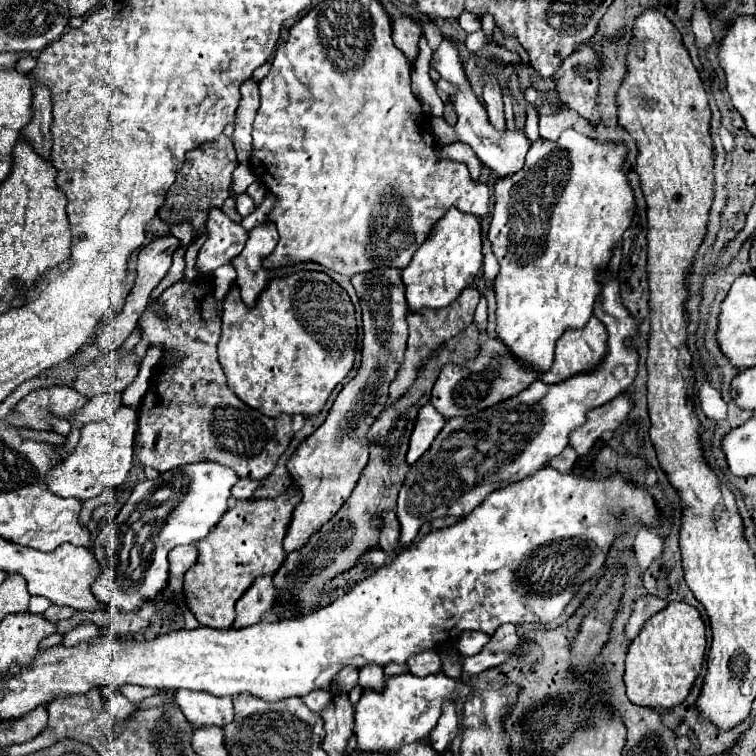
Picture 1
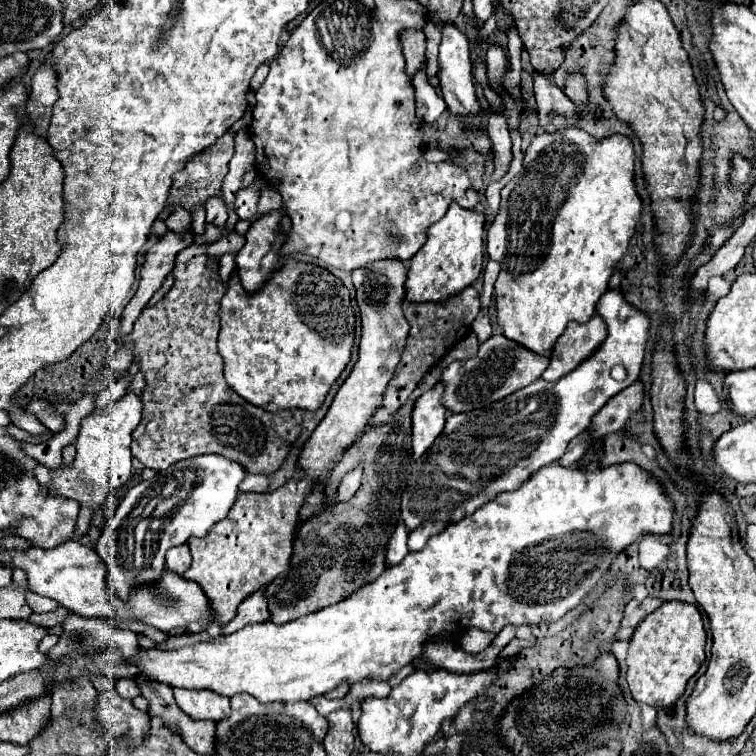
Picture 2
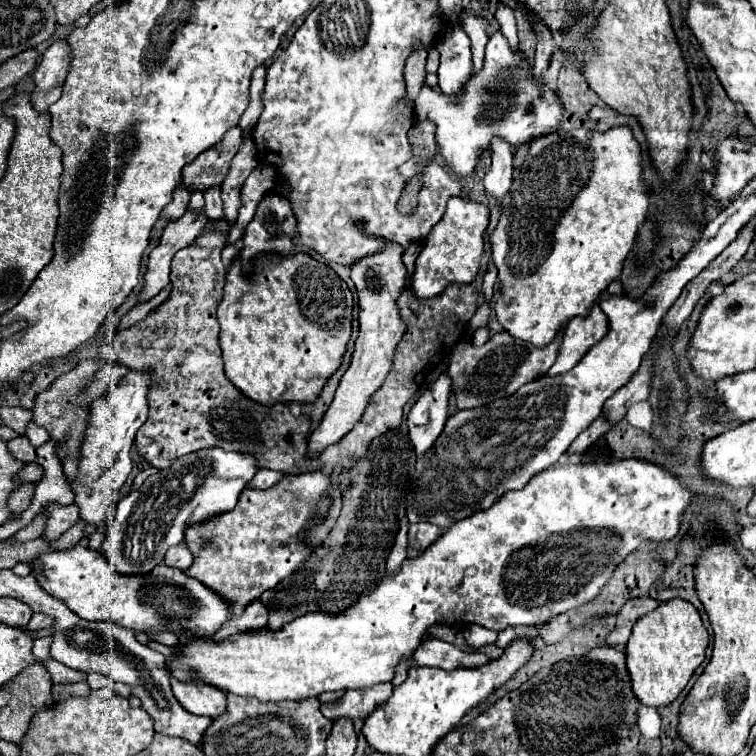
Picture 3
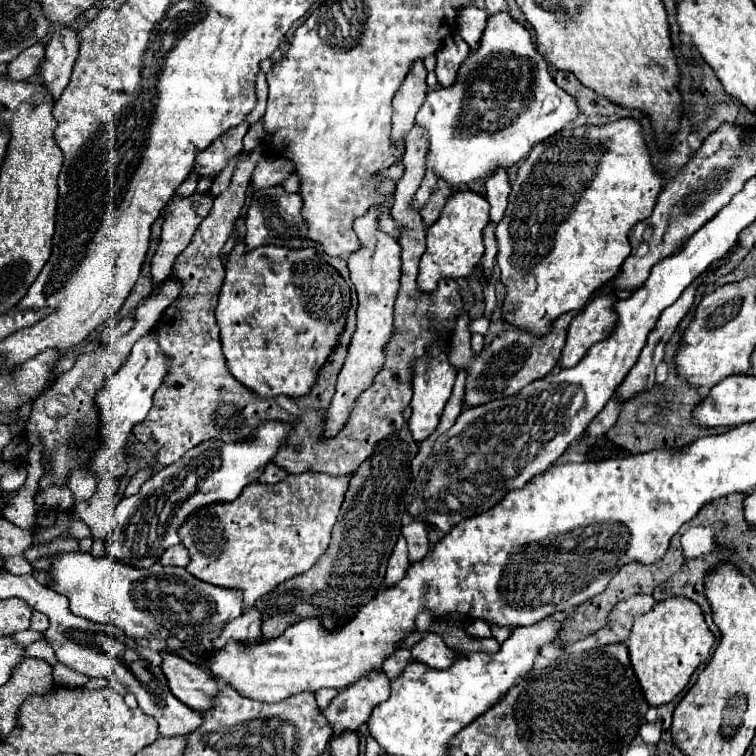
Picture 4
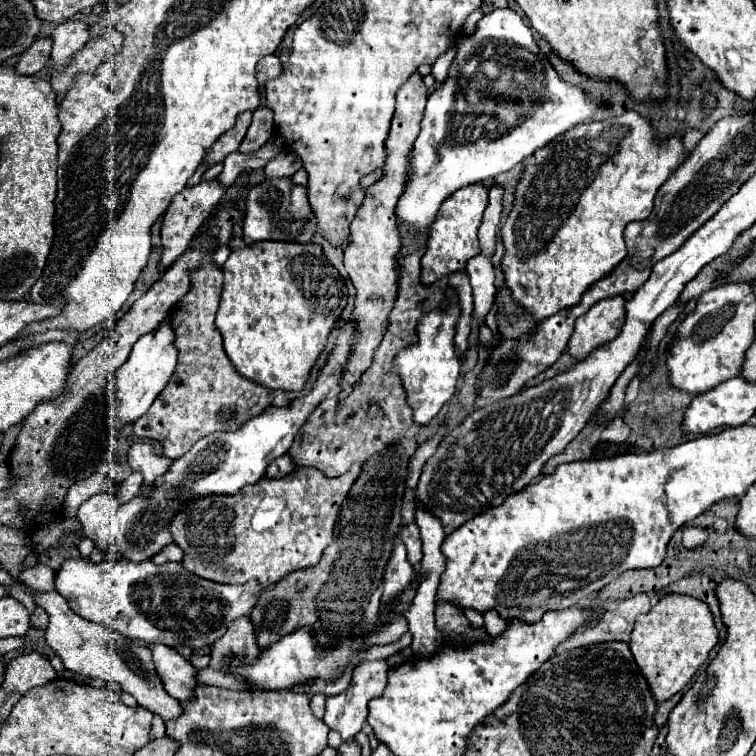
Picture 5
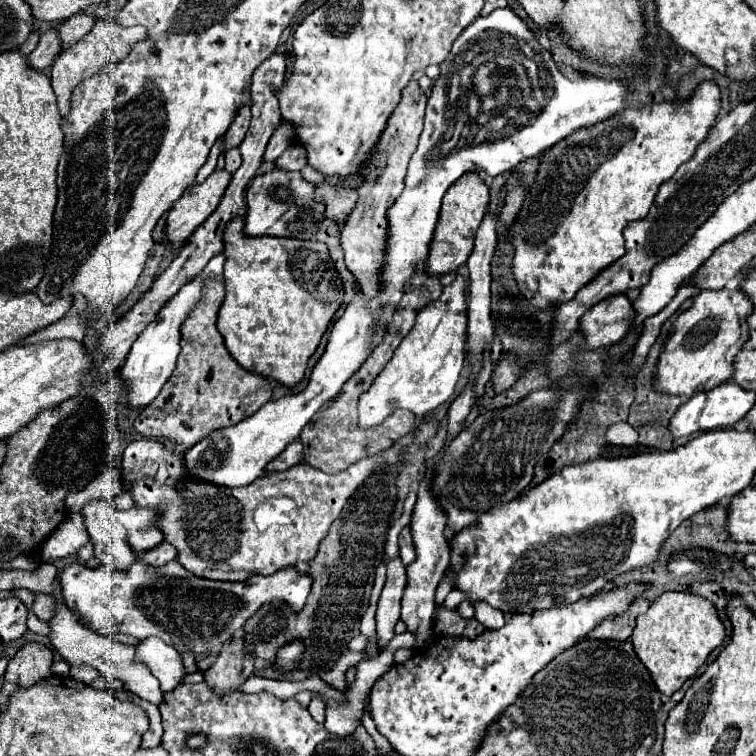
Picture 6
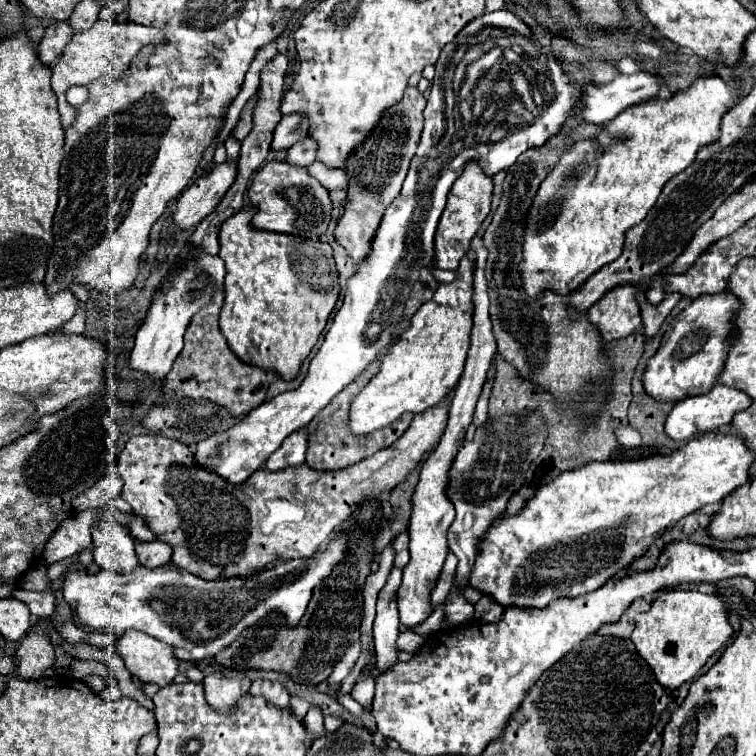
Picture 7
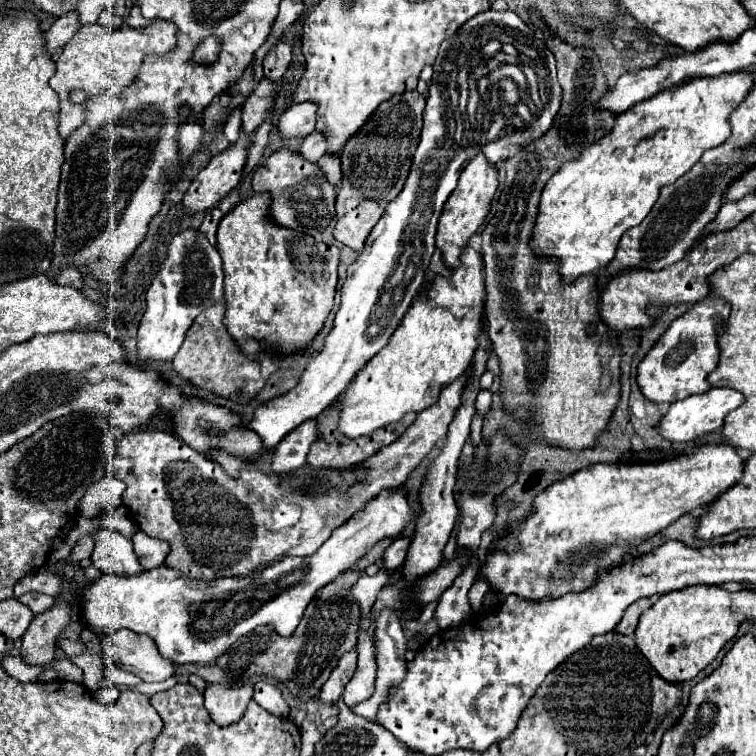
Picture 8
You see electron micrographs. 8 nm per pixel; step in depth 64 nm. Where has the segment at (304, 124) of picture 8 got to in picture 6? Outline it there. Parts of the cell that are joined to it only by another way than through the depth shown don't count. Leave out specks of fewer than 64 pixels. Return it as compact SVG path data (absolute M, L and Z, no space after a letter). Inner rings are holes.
M282 122L274 130L274 134L272 134L272 138L270 138L270 142L268 142L266 150L264 150L264 162L276 160L292 142L294 142L294 128L292 128L292 124Z

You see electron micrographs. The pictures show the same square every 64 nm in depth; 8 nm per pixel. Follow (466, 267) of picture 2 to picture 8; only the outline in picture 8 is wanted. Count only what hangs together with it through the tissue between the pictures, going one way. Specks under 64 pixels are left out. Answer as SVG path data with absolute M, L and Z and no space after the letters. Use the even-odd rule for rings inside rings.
M484 154L470 160L470 164L466 164L466 168L462 170L458 186L454 188L452 196L448 198L448 202L444 206L444 212L442 212L440 224L438 224L438 232L436 232L436 248L442 252L442 260L444 260L446 268L456 270L460 266L460 252L466 248L470 236L486 220L486 216L490 212L490 202L498 188L496 176L498 176L496 168L488 164Z

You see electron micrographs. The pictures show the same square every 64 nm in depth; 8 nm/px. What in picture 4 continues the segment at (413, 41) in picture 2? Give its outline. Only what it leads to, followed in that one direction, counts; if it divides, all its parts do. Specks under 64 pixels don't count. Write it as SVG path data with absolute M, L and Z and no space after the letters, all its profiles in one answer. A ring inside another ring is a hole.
M416 60L412 64L404 84L400 86L398 94L394 96L394 116L392 116L392 138L400 140L406 138L406 134L414 128L414 118L418 108L424 102L426 96L426 68L424 60Z

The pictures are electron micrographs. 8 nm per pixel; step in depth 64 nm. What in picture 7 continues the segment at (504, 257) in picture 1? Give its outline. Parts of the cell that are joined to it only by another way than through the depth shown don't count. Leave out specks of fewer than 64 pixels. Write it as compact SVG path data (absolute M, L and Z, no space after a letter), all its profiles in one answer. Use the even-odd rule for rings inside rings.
M720 76L698 78L688 90L676 92L670 100L654 98L634 104L620 112L612 122L604 124L598 136L570 144L556 162L556 168L548 170L548 176L540 184L532 208L528 210L522 260L518 264L526 294L534 300L546 290L566 296L580 288L602 266L614 262L622 254L626 230L646 218L646 212L660 196L662 186L672 176L686 170L702 146L718 140L720 120L736 100L738 90L738 84L724 82Z

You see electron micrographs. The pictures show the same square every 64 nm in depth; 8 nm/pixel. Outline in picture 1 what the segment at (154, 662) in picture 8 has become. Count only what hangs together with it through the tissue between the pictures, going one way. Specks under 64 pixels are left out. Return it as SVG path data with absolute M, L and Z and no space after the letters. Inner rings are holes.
M176 690L176 704L194 728L220 726L224 728L234 720L232 698L218 698L206 692Z

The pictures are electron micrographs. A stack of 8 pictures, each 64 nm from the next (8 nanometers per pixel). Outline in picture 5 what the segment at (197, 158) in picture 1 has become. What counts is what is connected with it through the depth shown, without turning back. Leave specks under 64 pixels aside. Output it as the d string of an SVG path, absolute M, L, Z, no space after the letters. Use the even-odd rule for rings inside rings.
M244 112L238 122L234 124L234 128L230 128L228 132L224 132L224 136L220 136L220 140L216 140L216 144L212 144L212 148L208 150L208 156L204 158L204 162L208 166L214 166L214 164L220 164L224 162L224 158L232 152L238 152L240 148L240 142L244 140L244 134L250 126L250 120L252 120L252 112Z

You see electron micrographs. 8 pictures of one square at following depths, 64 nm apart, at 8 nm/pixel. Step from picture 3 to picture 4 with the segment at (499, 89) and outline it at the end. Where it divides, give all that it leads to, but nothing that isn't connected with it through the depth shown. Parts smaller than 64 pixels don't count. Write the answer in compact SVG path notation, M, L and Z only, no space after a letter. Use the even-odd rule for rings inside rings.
M506 12L490 16L480 50L476 54L470 54L470 58L464 62L464 66L460 68L458 82L452 88L430 90L422 108L416 114L416 124L422 126L428 134L430 152L426 158L426 178L422 180L422 186L414 196L414 206L420 210L426 204L428 196L436 186L438 176L448 182L448 186L460 186L476 178L486 178L498 166L508 168L522 160L534 144L570 126L576 116L576 100L556 86L550 76L550 68L544 58L536 52L528 30L514 22L512 16ZM478 70L494 70L496 74L504 74L516 84L518 90L526 90L528 104L524 104L518 112L508 112L512 116L510 120L498 120L498 128L494 134L492 126L484 126L484 122L480 122L478 118L468 118L464 112L468 108L466 98L470 96L470 86L478 80Z

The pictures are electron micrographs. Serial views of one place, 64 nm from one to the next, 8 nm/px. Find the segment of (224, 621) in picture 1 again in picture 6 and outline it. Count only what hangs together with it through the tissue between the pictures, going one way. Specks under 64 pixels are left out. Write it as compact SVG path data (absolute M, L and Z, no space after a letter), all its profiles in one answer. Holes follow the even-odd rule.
M422 420L422 426L416 428L412 434L404 436L396 446L370 456L362 458L356 464L352 464L348 470L340 474L326 474L320 472L306 462L300 462L292 466L286 472L274 472L264 474L254 484L242 486L242 488L220 488L206 482L188 480L184 472L184 452L174 454L172 450L164 448L156 440L134 440L124 450L124 480L132 484L130 492L134 496L134 506L152 506L158 508L158 528L164 532L166 542L178 548L178 562L192 574L208 580L226 580L226 582L244 582L252 574L264 574L270 576L272 572L278 572L282 568L296 566L298 562L310 562L314 560L320 542L326 538L332 522L340 516L342 508L346 506L352 492L370 478L378 468L388 468L390 464L398 462L398 450L410 450L416 444L426 444L436 434L436 422L434 420Z

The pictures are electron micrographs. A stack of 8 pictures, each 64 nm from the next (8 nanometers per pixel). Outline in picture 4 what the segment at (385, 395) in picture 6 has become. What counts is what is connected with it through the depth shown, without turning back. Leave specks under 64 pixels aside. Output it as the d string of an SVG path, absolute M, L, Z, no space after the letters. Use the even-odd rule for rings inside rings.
M438 344L430 348L430 356L424 356L416 362L416 374L414 374L414 396L412 396L412 416L408 420L410 432L414 442L420 446L428 436L432 436L440 424L442 410L450 398L452 386L456 380L456 370L448 362L446 350L442 350ZM424 362L428 362L428 372L424 372Z

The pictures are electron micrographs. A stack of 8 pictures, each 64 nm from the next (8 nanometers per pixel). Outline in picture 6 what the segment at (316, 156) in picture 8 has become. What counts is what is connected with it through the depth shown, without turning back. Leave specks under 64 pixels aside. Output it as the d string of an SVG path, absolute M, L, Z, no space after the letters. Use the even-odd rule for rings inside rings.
M294 144L294 146L286 148L286 152L280 158L276 158L274 164L276 164L276 168L290 170L290 172L302 170L304 166L308 166L308 162L306 162L306 150L302 146Z

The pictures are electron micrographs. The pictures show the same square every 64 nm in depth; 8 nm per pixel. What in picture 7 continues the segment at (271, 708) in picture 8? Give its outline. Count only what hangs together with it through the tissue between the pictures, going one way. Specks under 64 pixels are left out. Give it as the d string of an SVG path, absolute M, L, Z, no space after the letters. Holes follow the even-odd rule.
M254 680L250 686L250 694L252 696L264 696L268 702L278 704L278 706L288 706L290 702L290 694L288 688L280 682L272 682L272 680Z

